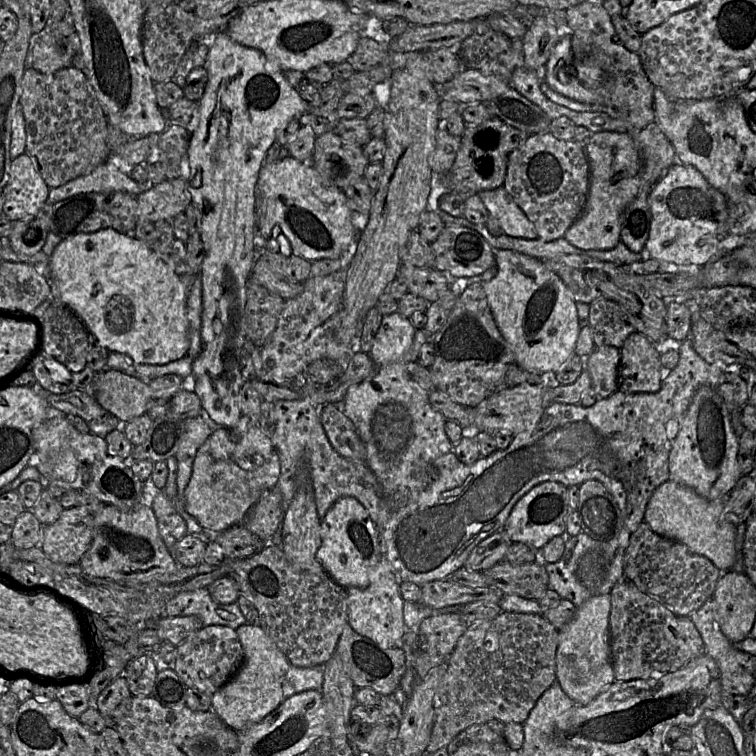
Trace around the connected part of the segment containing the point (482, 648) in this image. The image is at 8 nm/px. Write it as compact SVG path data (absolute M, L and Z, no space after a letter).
M502 611L494 619L473 623L459 638L447 659L447 670L434 696L434 725L428 752L446 748L466 728L491 719L523 724L541 695L556 681L559 631L542 615Z

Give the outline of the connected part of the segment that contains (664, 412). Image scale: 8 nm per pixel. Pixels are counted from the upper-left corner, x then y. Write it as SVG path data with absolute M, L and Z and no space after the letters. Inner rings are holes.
M690 337L683 341L679 355L678 365L662 380L661 388L656 393L628 394L616 390L608 398L598 399L591 407L552 404L545 408L535 427L514 435L506 449L480 457L472 464L460 462L452 449L433 462L437 478L420 492L415 501L399 509L392 508L392 503L385 497L376 476L366 463L345 458L332 447L320 421L321 408L314 407L305 399L277 401L276 428L271 441L280 460L277 487L282 495L283 508L287 510L305 476L311 480L320 520L339 498L356 498L376 524L382 539L382 556L387 558L399 582L409 581L421 586L430 581L447 579L462 568L471 551L482 540L503 530L515 504L534 486L555 481L570 487L597 480L604 485L618 507L618 532L608 540L600 541L581 531L565 542L559 561L544 564L548 573L548 588L578 607L591 597L609 594L618 582L624 580L624 556L630 537L644 521L647 504L655 489L670 479L670 451L693 397L702 386L716 389L720 377L725 373L695 351Z

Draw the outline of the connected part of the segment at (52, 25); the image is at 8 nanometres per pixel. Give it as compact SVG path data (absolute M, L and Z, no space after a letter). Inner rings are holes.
M70 13L60 21L49 18L45 27L31 37L27 68L51 73L69 67L77 49L78 35Z

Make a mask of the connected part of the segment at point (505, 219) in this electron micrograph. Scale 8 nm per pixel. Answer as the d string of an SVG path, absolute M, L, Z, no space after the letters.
M503 186L481 191L478 196L506 235L527 240L538 238L533 224Z

